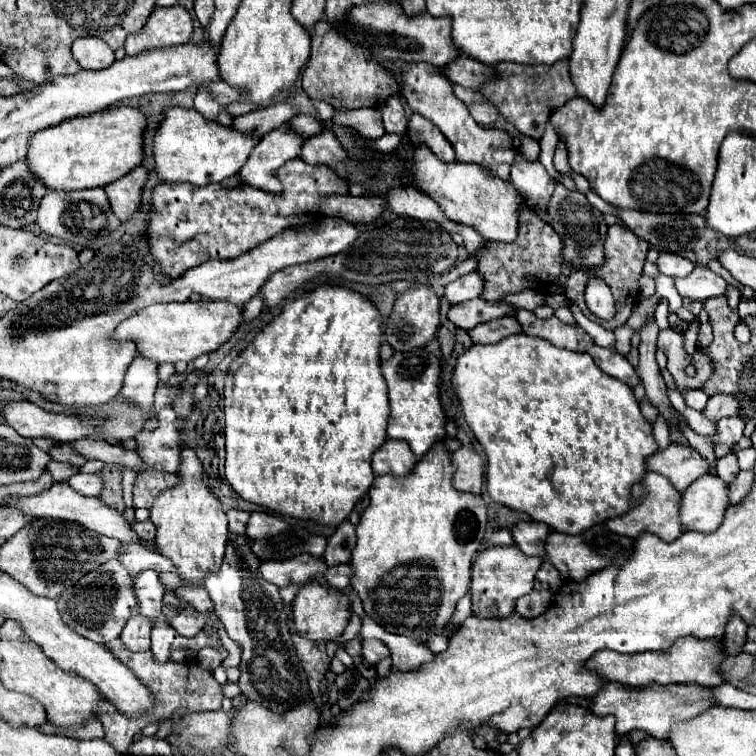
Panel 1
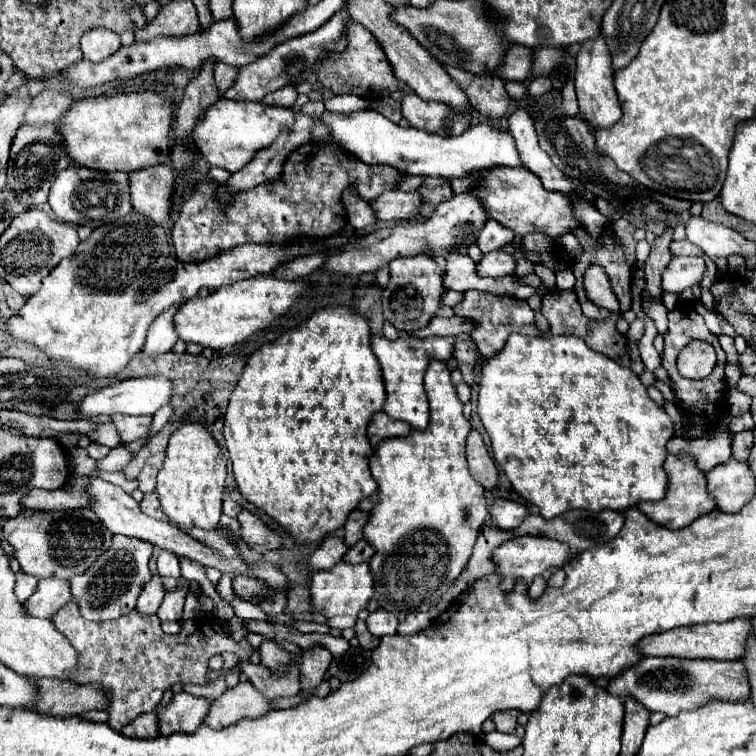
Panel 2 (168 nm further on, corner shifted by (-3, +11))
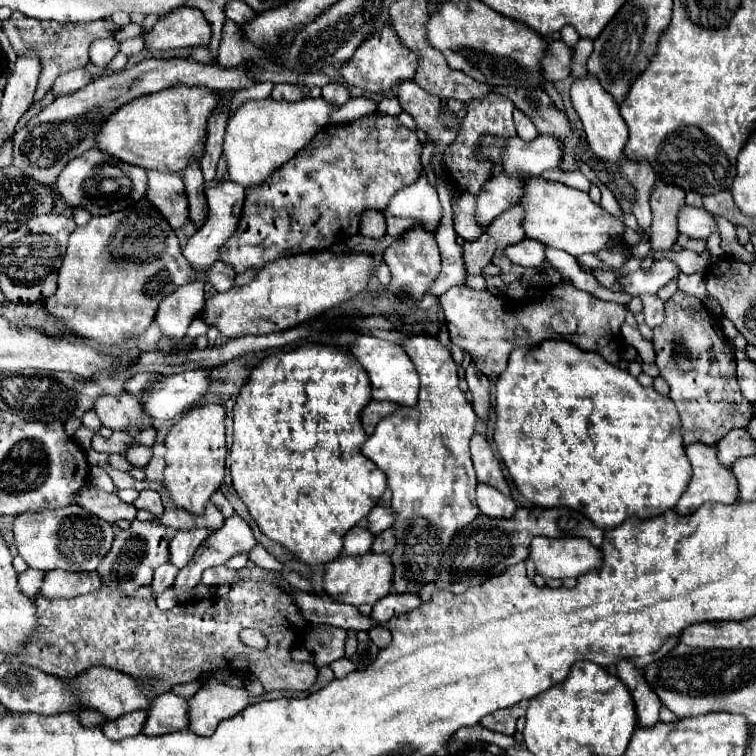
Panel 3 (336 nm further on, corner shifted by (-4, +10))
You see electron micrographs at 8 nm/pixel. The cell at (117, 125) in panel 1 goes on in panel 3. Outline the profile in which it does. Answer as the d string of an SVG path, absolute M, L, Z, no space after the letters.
M178 85L160 93L144 95L122 105L114 117L100 125L96 147L112 153L122 163L156 171L182 171L186 165L198 161L204 153L206 119L214 111L218 97L206 87Z

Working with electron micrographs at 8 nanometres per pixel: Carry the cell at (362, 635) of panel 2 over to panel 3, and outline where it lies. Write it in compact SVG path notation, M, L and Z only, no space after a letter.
M382 625L382 627L376 627L376 629L368 629L368 637L370 637L370 641L374 643L374 645L378 645L380 649L384 649L390 641L392 641L392 635L390 635L390 631Z

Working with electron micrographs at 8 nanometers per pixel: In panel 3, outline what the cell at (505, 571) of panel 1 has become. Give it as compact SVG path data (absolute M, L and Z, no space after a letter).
M534 537L530 545L528 561L534 563L536 573L548 577L580 577L596 569L602 561L602 553L584 537L550 539Z

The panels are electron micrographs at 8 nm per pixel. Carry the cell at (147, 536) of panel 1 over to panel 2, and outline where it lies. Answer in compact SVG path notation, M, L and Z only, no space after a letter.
M147 492L145 498L139 502L139 508L141 508L141 512L147 514L147 516L153 516L153 518L157 518L157 520L163 518L163 510L161 510L157 492Z

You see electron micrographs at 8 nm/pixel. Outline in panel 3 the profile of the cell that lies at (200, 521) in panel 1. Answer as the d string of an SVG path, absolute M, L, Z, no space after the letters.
M202 405L186 411L182 419L172 425L166 435L166 469L164 469L164 489L170 499L186 509L188 513L202 515L210 497L220 489L226 475L226 429L224 429L226 411L222 405Z

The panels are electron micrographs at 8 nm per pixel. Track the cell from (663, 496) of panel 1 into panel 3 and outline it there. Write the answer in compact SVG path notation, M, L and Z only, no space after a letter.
M688 445L686 457L692 463L692 479L674 507L676 513L694 513L704 503L734 503L738 497L736 479L730 469L716 459L716 447L712 445Z

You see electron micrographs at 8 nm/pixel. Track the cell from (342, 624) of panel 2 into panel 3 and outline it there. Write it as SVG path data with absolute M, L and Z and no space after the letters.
M390 593L386 597L382 597L374 609L372 609L372 621L380 623L380 625L386 625L394 615L400 615L400 613L410 613L412 609L420 607L422 601L418 595L412 595L412 593L402 593L402 595L396 595L396 593Z

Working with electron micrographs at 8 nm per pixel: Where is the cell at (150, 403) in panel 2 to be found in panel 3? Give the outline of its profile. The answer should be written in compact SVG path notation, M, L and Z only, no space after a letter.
M202 369L180 375L164 375L152 385L150 391L144 393L144 413L160 421L172 419L194 405L206 393L208 383L208 373Z

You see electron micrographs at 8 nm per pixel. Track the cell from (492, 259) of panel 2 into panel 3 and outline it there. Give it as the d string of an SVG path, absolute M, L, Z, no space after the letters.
M524 239L516 245L508 245L504 249L506 257L514 263L514 265L520 265L520 267L530 267L530 269L540 269L546 261L544 257L544 243L540 241L534 241L534 239Z

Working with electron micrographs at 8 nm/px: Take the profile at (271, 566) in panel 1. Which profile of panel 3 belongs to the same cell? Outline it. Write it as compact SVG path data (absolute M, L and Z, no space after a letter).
M360 525L352 527L352 529L344 535L342 555L358 557L358 555L368 553L368 551L370 551L370 545L372 545L372 539L374 539L374 535L372 535L368 529L364 529L364 527L360 527Z

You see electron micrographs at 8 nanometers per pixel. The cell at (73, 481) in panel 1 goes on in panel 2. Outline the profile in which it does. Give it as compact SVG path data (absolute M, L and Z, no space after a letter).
M119 444L119 446L111 448L109 454L107 454L103 460L99 460L99 470L119 472L119 470L123 470L131 460L133 460L133 454L131 454L123 444Z

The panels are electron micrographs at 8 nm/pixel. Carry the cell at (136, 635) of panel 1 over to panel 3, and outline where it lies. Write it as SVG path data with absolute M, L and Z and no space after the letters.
M170 563L158 567L156 573L154 573L154 581L152 581L152 585L150 585L152 593L158 595L158 593L170 589L172 583L174 583L174 579L176 579L176 573L178 573L178 569L176 569L174 565L170 565Z

